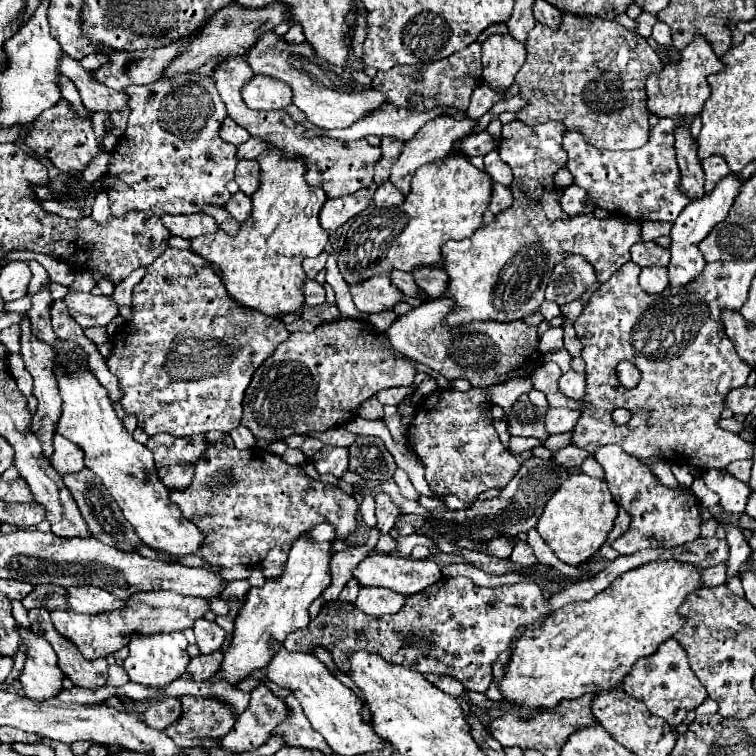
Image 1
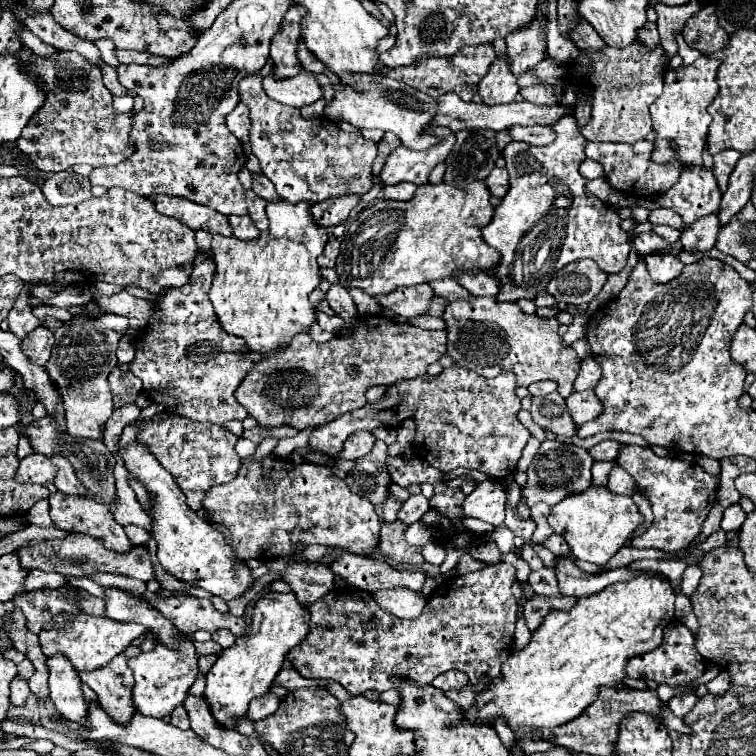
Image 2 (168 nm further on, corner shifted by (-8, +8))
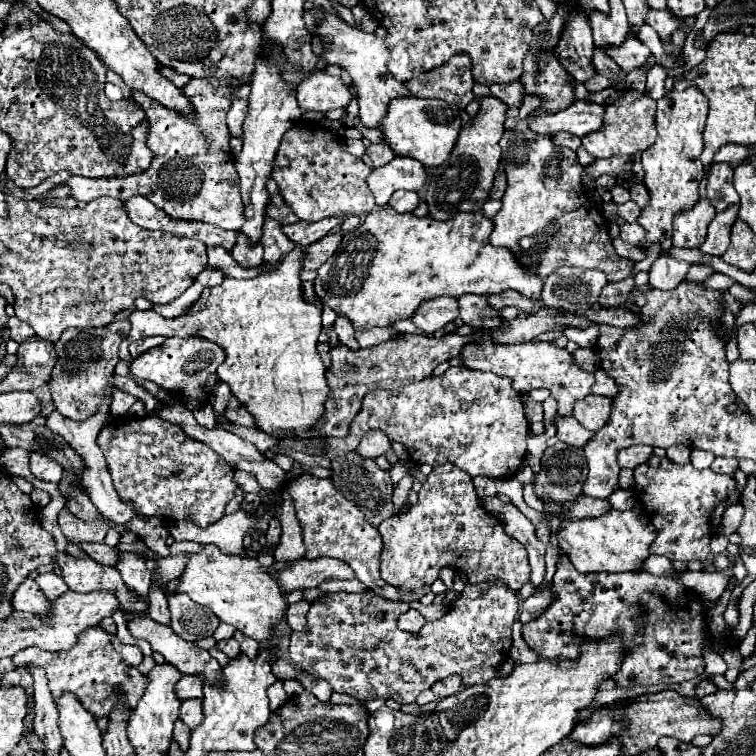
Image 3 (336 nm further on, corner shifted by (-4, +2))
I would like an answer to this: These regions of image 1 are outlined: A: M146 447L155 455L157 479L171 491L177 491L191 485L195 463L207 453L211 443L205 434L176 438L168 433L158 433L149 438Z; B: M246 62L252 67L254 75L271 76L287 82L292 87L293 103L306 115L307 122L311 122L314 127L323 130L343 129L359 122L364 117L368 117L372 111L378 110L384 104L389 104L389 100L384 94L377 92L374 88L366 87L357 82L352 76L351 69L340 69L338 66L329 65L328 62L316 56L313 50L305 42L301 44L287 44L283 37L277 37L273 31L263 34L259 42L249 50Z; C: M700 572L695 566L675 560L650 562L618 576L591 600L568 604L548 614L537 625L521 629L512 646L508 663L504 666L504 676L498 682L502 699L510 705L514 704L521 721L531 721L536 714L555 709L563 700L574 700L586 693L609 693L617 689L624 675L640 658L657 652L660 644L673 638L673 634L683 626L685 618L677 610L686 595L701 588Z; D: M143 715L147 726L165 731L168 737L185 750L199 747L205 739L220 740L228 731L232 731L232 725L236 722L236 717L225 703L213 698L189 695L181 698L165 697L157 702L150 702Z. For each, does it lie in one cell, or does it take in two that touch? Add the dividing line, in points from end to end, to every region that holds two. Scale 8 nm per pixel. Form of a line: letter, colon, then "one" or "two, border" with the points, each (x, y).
A: one
B: one
C: one
D: two, border (180, 698), (181, 715), (164, 730)

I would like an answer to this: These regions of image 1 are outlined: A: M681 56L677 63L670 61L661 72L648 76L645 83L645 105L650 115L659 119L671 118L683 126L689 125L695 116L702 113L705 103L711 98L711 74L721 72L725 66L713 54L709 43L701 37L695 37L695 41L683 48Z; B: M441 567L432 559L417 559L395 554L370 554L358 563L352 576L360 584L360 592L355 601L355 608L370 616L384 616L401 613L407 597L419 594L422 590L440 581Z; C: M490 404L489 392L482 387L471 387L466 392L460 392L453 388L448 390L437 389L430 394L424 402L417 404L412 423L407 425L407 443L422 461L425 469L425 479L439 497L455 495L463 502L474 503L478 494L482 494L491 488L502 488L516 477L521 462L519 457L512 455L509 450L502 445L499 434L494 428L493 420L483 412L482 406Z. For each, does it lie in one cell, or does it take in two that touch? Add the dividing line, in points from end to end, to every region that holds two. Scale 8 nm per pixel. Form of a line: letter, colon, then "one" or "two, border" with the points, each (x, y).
A: one
B: two, border (361, 587), (389, 588), (407, 596)
C: one

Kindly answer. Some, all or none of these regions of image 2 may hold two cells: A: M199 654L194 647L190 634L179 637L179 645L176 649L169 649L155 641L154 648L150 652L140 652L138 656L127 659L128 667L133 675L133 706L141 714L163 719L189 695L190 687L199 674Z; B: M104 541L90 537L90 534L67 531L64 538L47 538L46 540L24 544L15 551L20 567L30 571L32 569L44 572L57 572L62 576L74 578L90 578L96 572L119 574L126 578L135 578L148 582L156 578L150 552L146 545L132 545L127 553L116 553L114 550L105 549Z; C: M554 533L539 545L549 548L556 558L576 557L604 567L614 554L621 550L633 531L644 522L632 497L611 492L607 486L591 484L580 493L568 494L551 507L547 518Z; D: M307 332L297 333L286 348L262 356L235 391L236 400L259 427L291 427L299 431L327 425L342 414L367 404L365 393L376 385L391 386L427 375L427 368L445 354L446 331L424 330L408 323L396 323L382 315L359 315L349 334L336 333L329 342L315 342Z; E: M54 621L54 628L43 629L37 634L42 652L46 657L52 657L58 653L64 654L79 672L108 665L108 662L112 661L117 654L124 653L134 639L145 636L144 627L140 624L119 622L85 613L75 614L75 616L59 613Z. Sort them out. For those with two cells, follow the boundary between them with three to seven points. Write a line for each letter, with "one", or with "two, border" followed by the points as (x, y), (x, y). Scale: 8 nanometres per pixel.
A: one
B: one
C: two, border (554, 533), (567, 544), (570, 555)
D: one
E: one

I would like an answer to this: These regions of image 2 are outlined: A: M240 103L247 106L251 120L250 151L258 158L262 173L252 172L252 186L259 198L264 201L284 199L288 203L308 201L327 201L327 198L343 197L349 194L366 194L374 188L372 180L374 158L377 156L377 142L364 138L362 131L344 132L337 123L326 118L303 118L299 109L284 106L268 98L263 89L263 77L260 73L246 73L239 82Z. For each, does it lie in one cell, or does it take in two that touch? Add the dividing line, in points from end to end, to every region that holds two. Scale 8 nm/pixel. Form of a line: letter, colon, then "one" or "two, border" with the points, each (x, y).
A: two, border (261, 174), (263, 173), (272, 182), (275, 191), (281, 198)

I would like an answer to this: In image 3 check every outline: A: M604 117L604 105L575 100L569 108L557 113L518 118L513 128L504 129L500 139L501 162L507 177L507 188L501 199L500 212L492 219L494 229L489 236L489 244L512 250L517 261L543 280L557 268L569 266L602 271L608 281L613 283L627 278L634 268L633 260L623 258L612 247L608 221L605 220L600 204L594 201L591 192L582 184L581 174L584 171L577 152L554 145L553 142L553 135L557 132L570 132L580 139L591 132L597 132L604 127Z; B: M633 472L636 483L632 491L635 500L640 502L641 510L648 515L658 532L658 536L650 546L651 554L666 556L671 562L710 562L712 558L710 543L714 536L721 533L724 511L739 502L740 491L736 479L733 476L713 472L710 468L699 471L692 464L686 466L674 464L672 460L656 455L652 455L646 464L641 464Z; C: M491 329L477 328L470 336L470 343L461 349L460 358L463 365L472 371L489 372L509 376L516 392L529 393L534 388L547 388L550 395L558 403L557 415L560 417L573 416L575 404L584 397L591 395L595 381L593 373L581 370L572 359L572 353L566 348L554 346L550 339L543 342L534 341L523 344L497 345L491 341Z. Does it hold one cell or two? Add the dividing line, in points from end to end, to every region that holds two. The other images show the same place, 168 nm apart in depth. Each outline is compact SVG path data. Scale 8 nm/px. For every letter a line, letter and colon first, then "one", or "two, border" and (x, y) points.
A: two, border (529, 118), (528, 126), (534, 132), (549, 132), (552, 135)
B: one
C: one

